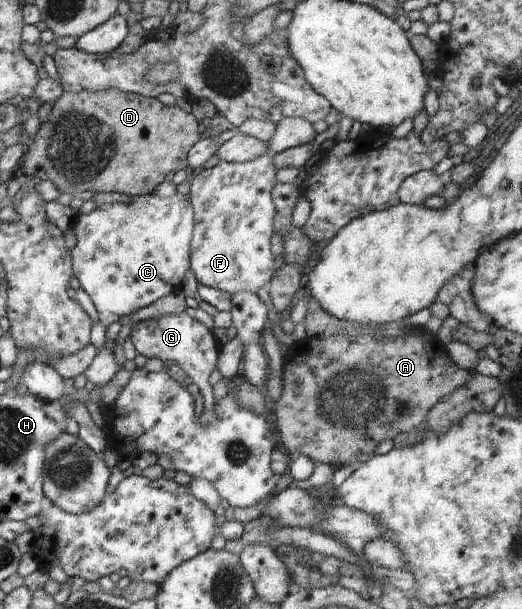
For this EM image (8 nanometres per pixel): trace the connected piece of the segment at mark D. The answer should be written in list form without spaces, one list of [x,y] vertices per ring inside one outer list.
[[[117,88],[104,89],[103,91],[80,91],[71,93],[63,91],[62,96],[54,103],[52,110],[48,116],[47,121],[39,128],[36,138],[28,140],[26,144],[26,153],[18,168],[18,175],[21,178],[34,178],[43,180],[50,180],[53,182],[62,193],[75,193],[76,191],[90,190],[90,192],[120,192],[120,194],[127,194],[133,197],[134,195],[145,195],[154,193],[156,187],[161,182],[166,180],[168,174],[175,174],[182,168],[187,166],[187,154],[193,144],[196,144],[201,138],[198,132],[197,118],[192,113],[187,113],[177,106],[164,105],[157,98],[145,97],[136,93],[127,93]]]

